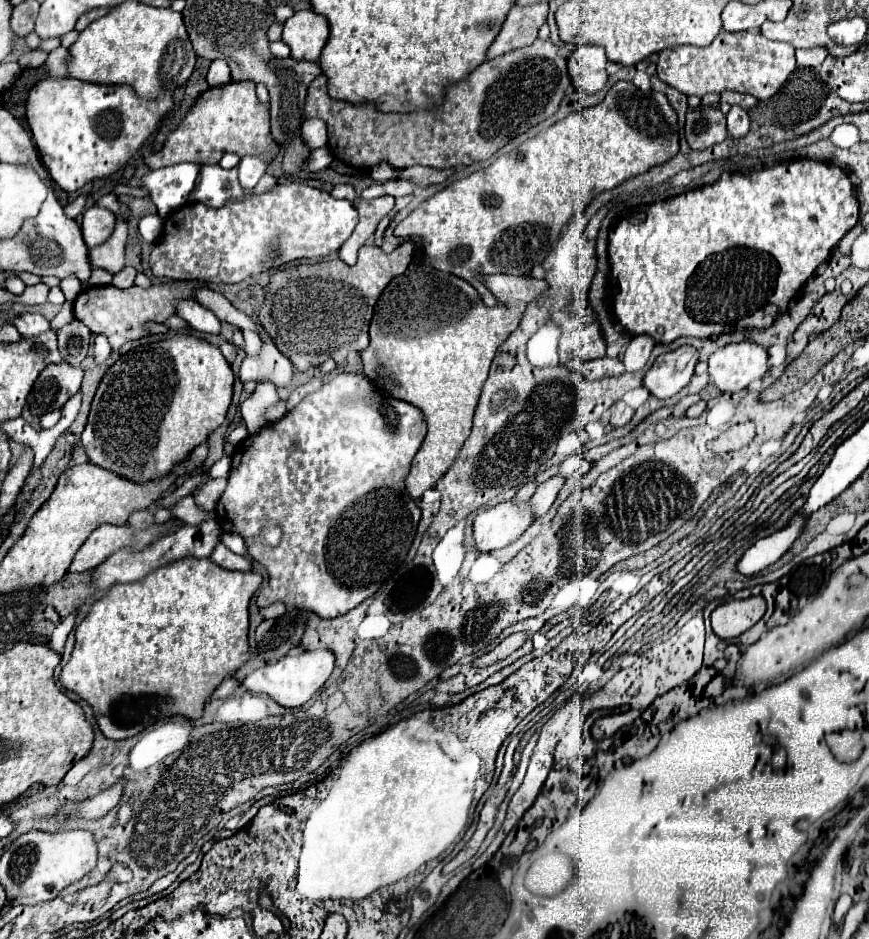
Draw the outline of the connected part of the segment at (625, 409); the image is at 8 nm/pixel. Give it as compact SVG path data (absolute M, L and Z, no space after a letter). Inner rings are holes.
M618 400L612 408L610 408L610 424L612 426L626 426L634 416L634 408L630 408L628 404L624 404L622 400Z

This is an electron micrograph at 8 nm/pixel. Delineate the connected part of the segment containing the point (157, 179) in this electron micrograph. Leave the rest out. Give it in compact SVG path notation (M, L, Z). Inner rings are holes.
M176 164L158 170L148 170L148 174L140 178L140 186L156 204L158 216L166 218L168 214L180 210L186 204L188 194L196 186L198 172L200 166L196 164Z

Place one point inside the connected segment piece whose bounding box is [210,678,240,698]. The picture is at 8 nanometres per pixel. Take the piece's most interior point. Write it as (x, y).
(229, 686)

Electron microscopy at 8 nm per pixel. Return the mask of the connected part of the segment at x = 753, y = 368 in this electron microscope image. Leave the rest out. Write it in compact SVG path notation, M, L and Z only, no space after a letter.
M750 340L728 344L710 356L710 382L722 392L740 392L760 380L766 370L766 350Z

